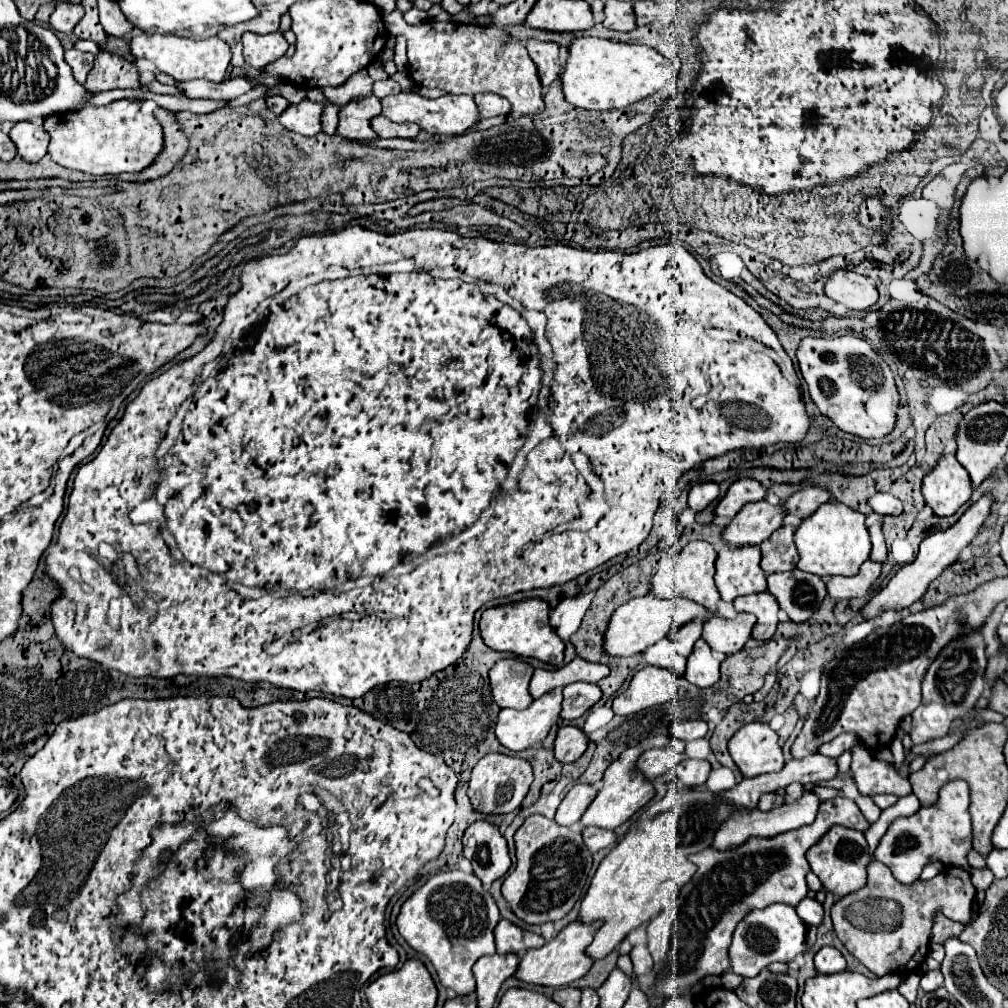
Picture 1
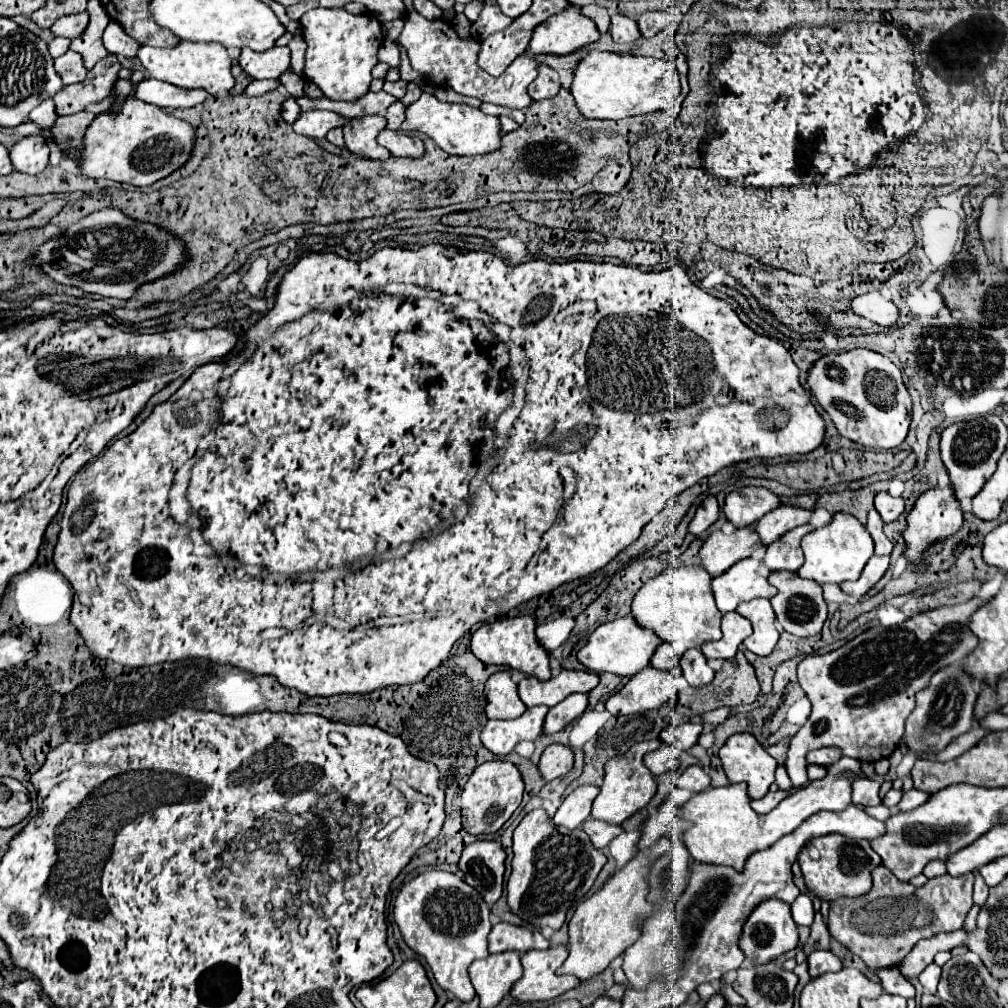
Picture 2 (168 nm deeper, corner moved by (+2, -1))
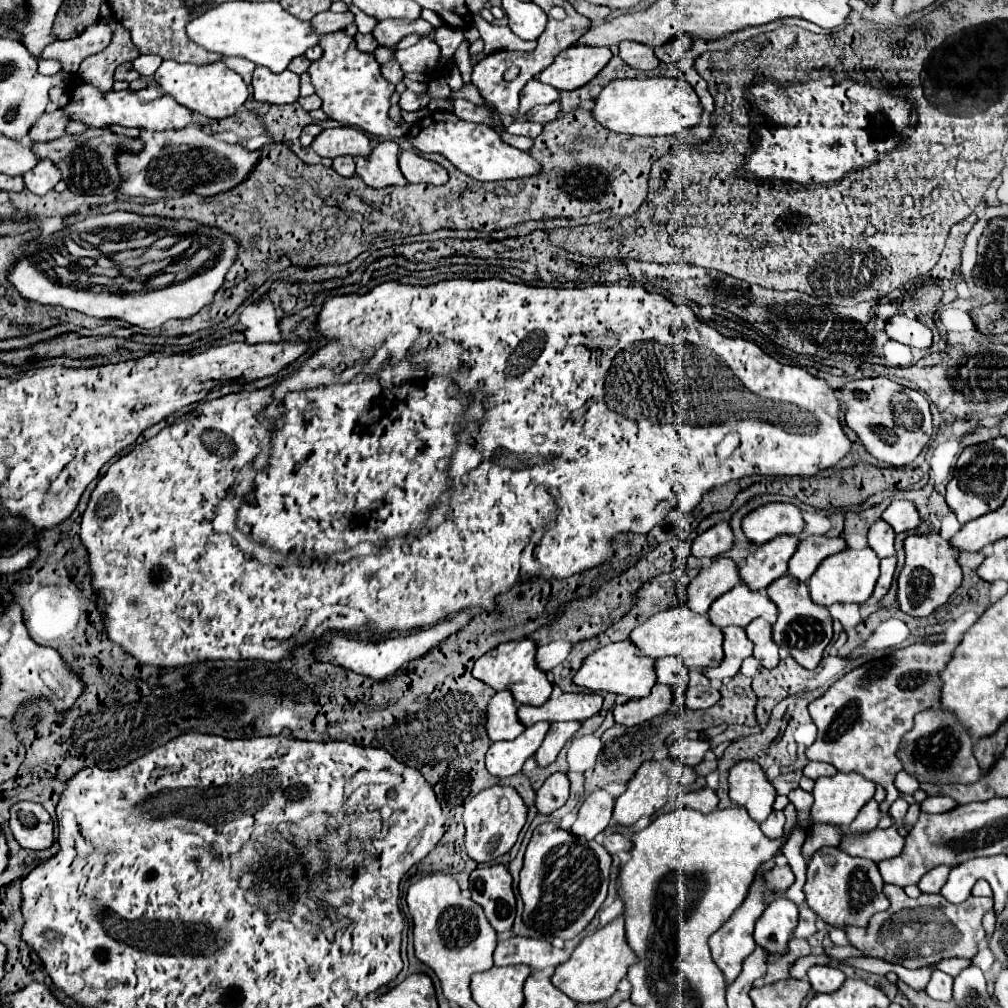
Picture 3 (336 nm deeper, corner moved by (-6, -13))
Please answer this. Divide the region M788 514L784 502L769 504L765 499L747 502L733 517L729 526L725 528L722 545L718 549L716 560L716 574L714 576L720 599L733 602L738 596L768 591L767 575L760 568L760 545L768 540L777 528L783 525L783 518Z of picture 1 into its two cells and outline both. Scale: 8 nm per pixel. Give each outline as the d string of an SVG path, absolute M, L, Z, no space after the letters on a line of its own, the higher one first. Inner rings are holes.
M765 499L747 502L725 528L722 537L730 546L761 545L777 528L783 525L788 514L784 502L769 504Z
M724 541L717 551L718 556L714 580L721 600L733 602L738 596L768 591L767 575L760 568L760 545L730 546L730 544Z

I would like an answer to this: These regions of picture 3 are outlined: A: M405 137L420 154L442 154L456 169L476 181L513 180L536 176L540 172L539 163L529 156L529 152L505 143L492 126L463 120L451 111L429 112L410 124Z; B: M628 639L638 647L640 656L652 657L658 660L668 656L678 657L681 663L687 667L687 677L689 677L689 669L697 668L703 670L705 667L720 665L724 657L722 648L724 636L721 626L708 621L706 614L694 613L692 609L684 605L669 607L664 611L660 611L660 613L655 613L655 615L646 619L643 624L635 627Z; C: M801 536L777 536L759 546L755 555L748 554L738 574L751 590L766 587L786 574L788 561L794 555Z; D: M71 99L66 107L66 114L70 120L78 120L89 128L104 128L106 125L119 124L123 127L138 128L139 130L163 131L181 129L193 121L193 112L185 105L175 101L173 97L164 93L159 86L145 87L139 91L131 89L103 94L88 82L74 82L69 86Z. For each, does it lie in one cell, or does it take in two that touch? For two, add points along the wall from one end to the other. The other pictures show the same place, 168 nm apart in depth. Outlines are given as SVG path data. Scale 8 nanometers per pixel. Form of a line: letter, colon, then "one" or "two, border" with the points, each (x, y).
A: one
B: one
C: one
D: one

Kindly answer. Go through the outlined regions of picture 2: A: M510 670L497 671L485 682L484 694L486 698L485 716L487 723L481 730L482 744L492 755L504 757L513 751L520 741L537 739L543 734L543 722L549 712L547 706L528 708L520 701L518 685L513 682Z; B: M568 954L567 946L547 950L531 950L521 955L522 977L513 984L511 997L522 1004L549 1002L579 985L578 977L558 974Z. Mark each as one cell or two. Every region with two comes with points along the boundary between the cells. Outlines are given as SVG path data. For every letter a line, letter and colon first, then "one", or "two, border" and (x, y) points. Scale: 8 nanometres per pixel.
A: two, border (528, 708), (514, 718), (488, 720)
B: one

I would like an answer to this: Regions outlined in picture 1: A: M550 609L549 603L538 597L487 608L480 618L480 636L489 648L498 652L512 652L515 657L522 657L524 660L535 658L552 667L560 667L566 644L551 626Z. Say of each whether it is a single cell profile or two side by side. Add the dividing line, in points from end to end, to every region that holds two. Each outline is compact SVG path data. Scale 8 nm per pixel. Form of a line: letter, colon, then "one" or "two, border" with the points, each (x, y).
A: one

